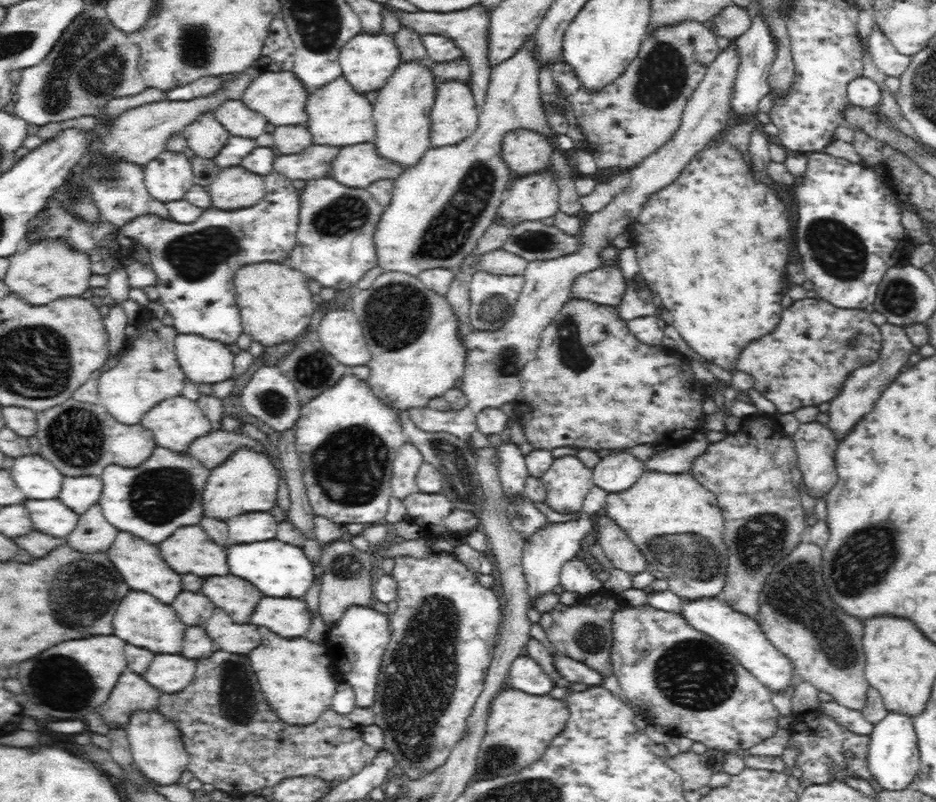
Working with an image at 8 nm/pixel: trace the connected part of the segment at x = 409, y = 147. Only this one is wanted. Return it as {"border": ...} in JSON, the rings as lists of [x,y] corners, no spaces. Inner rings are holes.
{"border":[[[409,60],[397,66],[385,86],[377,92],[373,104],[374,144],[379,158],[397,164],[402,171],[413,169],[422,160],[431,148],[430,112],[438,85],[431,78],[424,60]]]}

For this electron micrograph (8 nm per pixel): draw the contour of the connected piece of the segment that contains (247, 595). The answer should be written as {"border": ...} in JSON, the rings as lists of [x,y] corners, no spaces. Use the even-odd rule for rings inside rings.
{"border":[[[210,576],[202,586],[202,594],[218,608],[224,608],[238,624],[248,624],[256,604],[262,600],[262,596],[258,596],[246,580],[238,580],[238,576]]]}

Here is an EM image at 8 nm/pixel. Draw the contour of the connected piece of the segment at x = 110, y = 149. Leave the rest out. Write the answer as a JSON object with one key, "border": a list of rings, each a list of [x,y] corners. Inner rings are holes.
{"border":[[[237,73],[235,77],[226,79],[219,91],[206,96],[187,101],[160,101],[125,110],[124,114],[108,125],[94,146],[108,155],[123,157],[145,167],[150,160],[154,160],[162,151],[167,150],[167,142],[172,135],[181,133],[200,113],[208,109],[215,111],[226,100],[241,100],[242,92],[250,86],[252,78],[254,78],[252,74]]]}

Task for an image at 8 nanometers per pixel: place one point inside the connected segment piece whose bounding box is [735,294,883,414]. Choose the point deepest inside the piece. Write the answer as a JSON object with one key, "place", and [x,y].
{"place":[804,361]}

